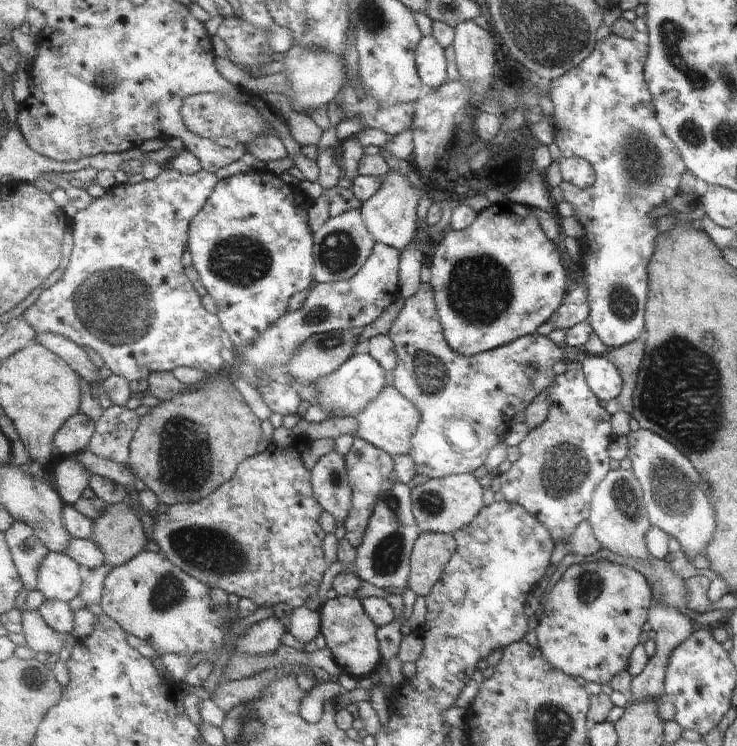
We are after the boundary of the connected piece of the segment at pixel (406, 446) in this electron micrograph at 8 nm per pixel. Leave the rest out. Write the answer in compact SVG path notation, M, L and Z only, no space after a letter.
M385 387L382 393L370 402L358 415L355 416L358 427L357 433L376 447L386 450L392 457L409 455L411 439L418 429L422 416L420 410L405 395L395 387Z

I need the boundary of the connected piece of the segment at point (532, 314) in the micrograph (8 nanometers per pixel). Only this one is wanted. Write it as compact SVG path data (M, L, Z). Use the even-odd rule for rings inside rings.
M513 201L490 205L479 212L469 228L449 230L437 240L429 283L436 295L445 338L451 348L463 356L472 357L535 334L564 302L567 286L561 262L564 256L559 256L557 243L547 238L541 222L530 209Z

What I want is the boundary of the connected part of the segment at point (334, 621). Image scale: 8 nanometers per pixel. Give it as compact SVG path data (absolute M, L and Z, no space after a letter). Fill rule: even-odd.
M339 595L337 598L327 600L319 613L322 618L320 632L327 646L335 653L342 673L358 680L377 672L383 662L379 652L379 640L377 640L379 627L373 622L368 612L365 612L364 604L360 599Z

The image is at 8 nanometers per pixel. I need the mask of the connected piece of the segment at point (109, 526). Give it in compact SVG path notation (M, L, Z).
M133 502L104 506L102 515L94 521L94 540L106 556L106 564L111 567L124 565L147 548L147 536L143 524L132 510Z

